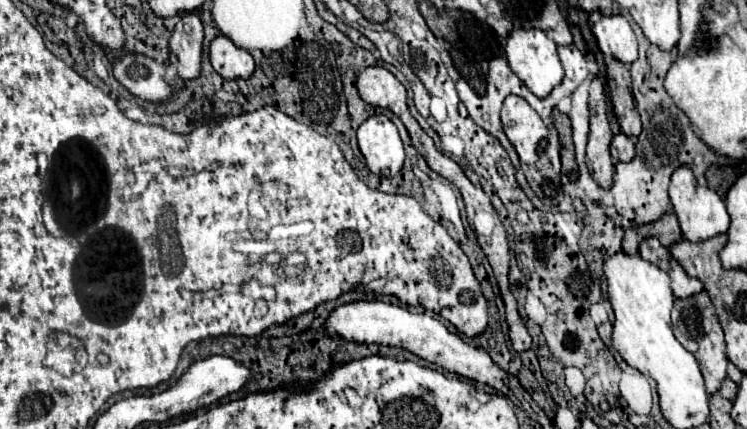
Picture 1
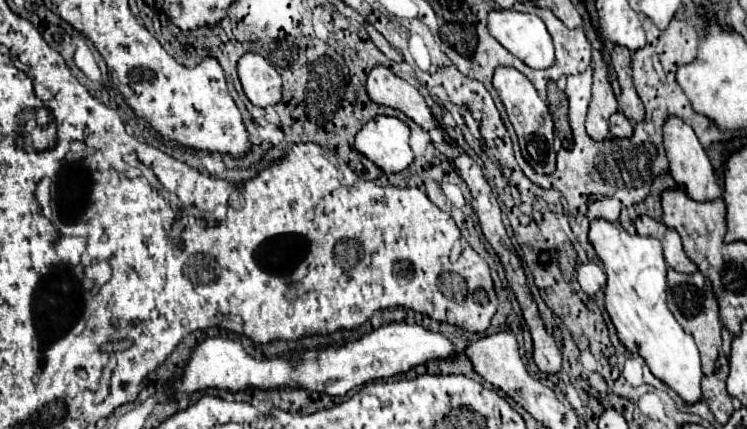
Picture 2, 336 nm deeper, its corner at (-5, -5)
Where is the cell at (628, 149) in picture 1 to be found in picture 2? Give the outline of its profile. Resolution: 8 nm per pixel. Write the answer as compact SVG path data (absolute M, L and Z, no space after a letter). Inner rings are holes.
M614 112L610 116L610 134L618 136L618 138L630 138L632 136L632 122L622 112Z

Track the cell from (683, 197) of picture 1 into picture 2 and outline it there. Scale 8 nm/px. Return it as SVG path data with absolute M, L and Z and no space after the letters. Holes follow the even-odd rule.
M668 116L664 120L664 132L662 132L662 138L664 138L664 148L666 148L666 156L668 156L668 162L670 162L670 174L672 178L686 188L686 192L690 194L690 198L698 200L698 202L708 202L708 200L714 200L714 198L720 198L722 196L722 190L720 186L716 184L716 176L714 176L714 168L708 160L708 154L704 152L700 140L696 138L694 130L690 124L686 124L684 120L680 120L678 116Z

